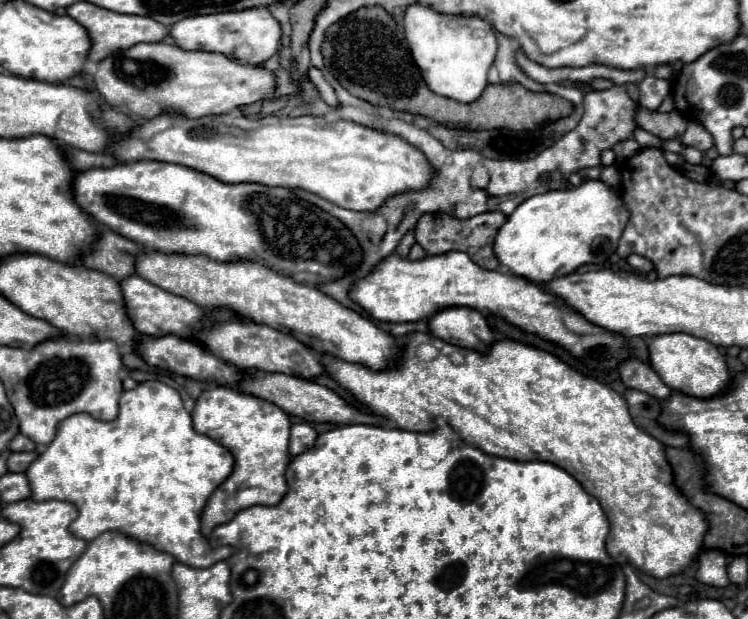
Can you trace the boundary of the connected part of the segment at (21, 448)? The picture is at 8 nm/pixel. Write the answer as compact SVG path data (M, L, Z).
M18 434L10 442L10 450L12 452L34 452L34 450L38 450L38 446L30 438L26 438L24 434Z

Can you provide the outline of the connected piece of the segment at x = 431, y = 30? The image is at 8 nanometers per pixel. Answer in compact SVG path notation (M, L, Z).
M412 4L406 8L404 34L414 62L434 94L456 102L474 102L482 96L488 86L488 70L492 68L498 52L496 32L482 16L440 14L430 6Z

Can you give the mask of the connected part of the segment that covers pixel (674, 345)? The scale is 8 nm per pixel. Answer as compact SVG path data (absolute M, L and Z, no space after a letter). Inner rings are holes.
M682 332L656 336L650 342L650 360L652 360L652 368L664 380L664 384L686 396L712 398L712 396L728 392L732 388L732 374L728 370L724 356L718 352L718 348L714 344L710 344L702 338L682 334Z

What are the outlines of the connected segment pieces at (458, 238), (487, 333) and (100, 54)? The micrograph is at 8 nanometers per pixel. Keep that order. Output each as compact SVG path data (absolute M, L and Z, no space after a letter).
M484 212L470 220L458 220L458 218L452 218L446 214L426 214L418 220L414 236L416 236L416 242L426 250L428 256L446 254L450 250L460 250L460 252L466 252L480 268L496 270L498 260L492 252L492 244L504 222L506 222L506 216L500 212Z
M448 308L434 314L428 320L430 332L456 346L464 346L478 352L488 352L490 344L494 342L494 334L488 328L486 318L472 308Z
M76 2L72 6L68 6L68 16L72 16L76 22L80 22L90 38L92 38L92 50L90 50L90 60L92 62L100 62L106 56L114 54L116 50L126 50L132 48L140 42L160 42L164 36L170 34L170 28L156 22L150 16L132 16L132 14L118 14L106 8L100 8L96 4L90 2Z

